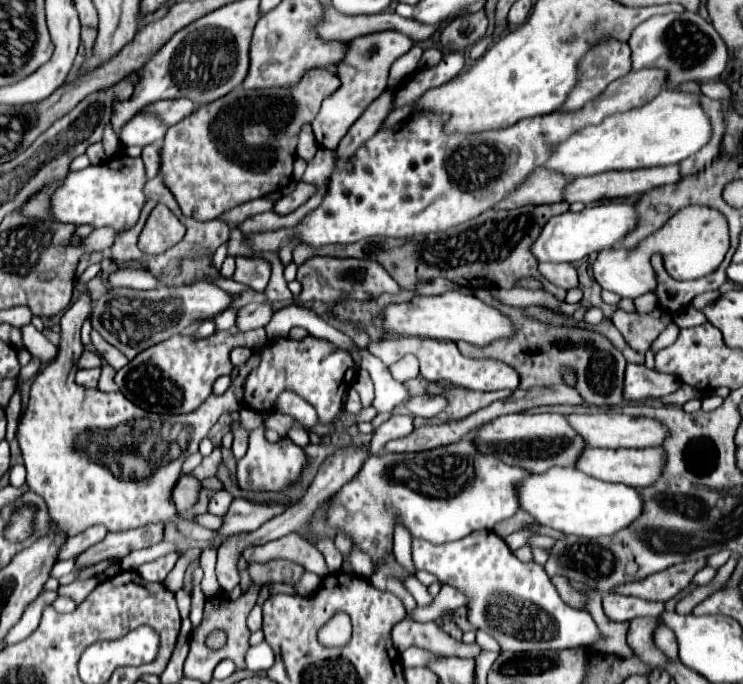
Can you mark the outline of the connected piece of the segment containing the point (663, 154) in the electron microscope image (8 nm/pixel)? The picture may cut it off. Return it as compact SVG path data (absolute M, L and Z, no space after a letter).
M663 90L651 102L627 112L607 116L601 124L587 124L567 140L549 146L549 158L543 168L567 178L593 176L607 170L633 170L665 164L679 164L695 154L711 138L711 124L699 108L699 98L683 92Z

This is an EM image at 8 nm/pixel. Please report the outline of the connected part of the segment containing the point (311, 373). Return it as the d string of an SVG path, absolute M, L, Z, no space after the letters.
M307 336L303 340L279 338L271 340L261 348L259 364L249 372L243 384L243 406L259 414L271 414L275 410L275 400L283 390L293 390L305 402L309 402L319 422L331 422L343 410L343 394L351 388L357 366L347 352L337 350L331 342Z

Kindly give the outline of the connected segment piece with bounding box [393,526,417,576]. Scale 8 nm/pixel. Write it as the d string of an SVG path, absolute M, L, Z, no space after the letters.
M397 528L395 530L395 546L393 546L393 550L395 550L395 558L397 558L397 562L411 574L411 576L415 576L415 566L413 566L413 560L411 560L411 536L409 536L409 532L405 530L405 528Z

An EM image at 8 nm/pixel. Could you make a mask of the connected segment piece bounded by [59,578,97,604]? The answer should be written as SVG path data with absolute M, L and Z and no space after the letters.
M89 578L85 582L73 582L69 586L59 586L59 594L75 600L75 604L81 604L95 586L97 586L97 580L95 578Z

